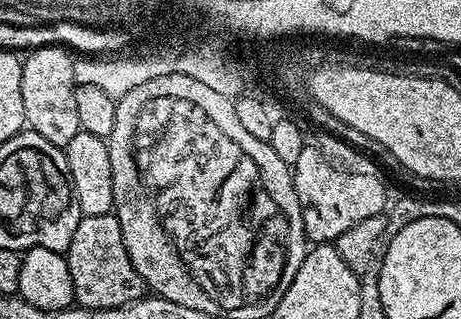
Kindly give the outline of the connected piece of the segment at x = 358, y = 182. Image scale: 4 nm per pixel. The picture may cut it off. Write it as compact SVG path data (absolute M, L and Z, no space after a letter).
M314 145L300 149L300 158L292 164L294 188L300 201L306 238L311 244L334 243L344 229L352 229L356 221L383 214L388 207L386 187L366 171L341 171L333 167Z

